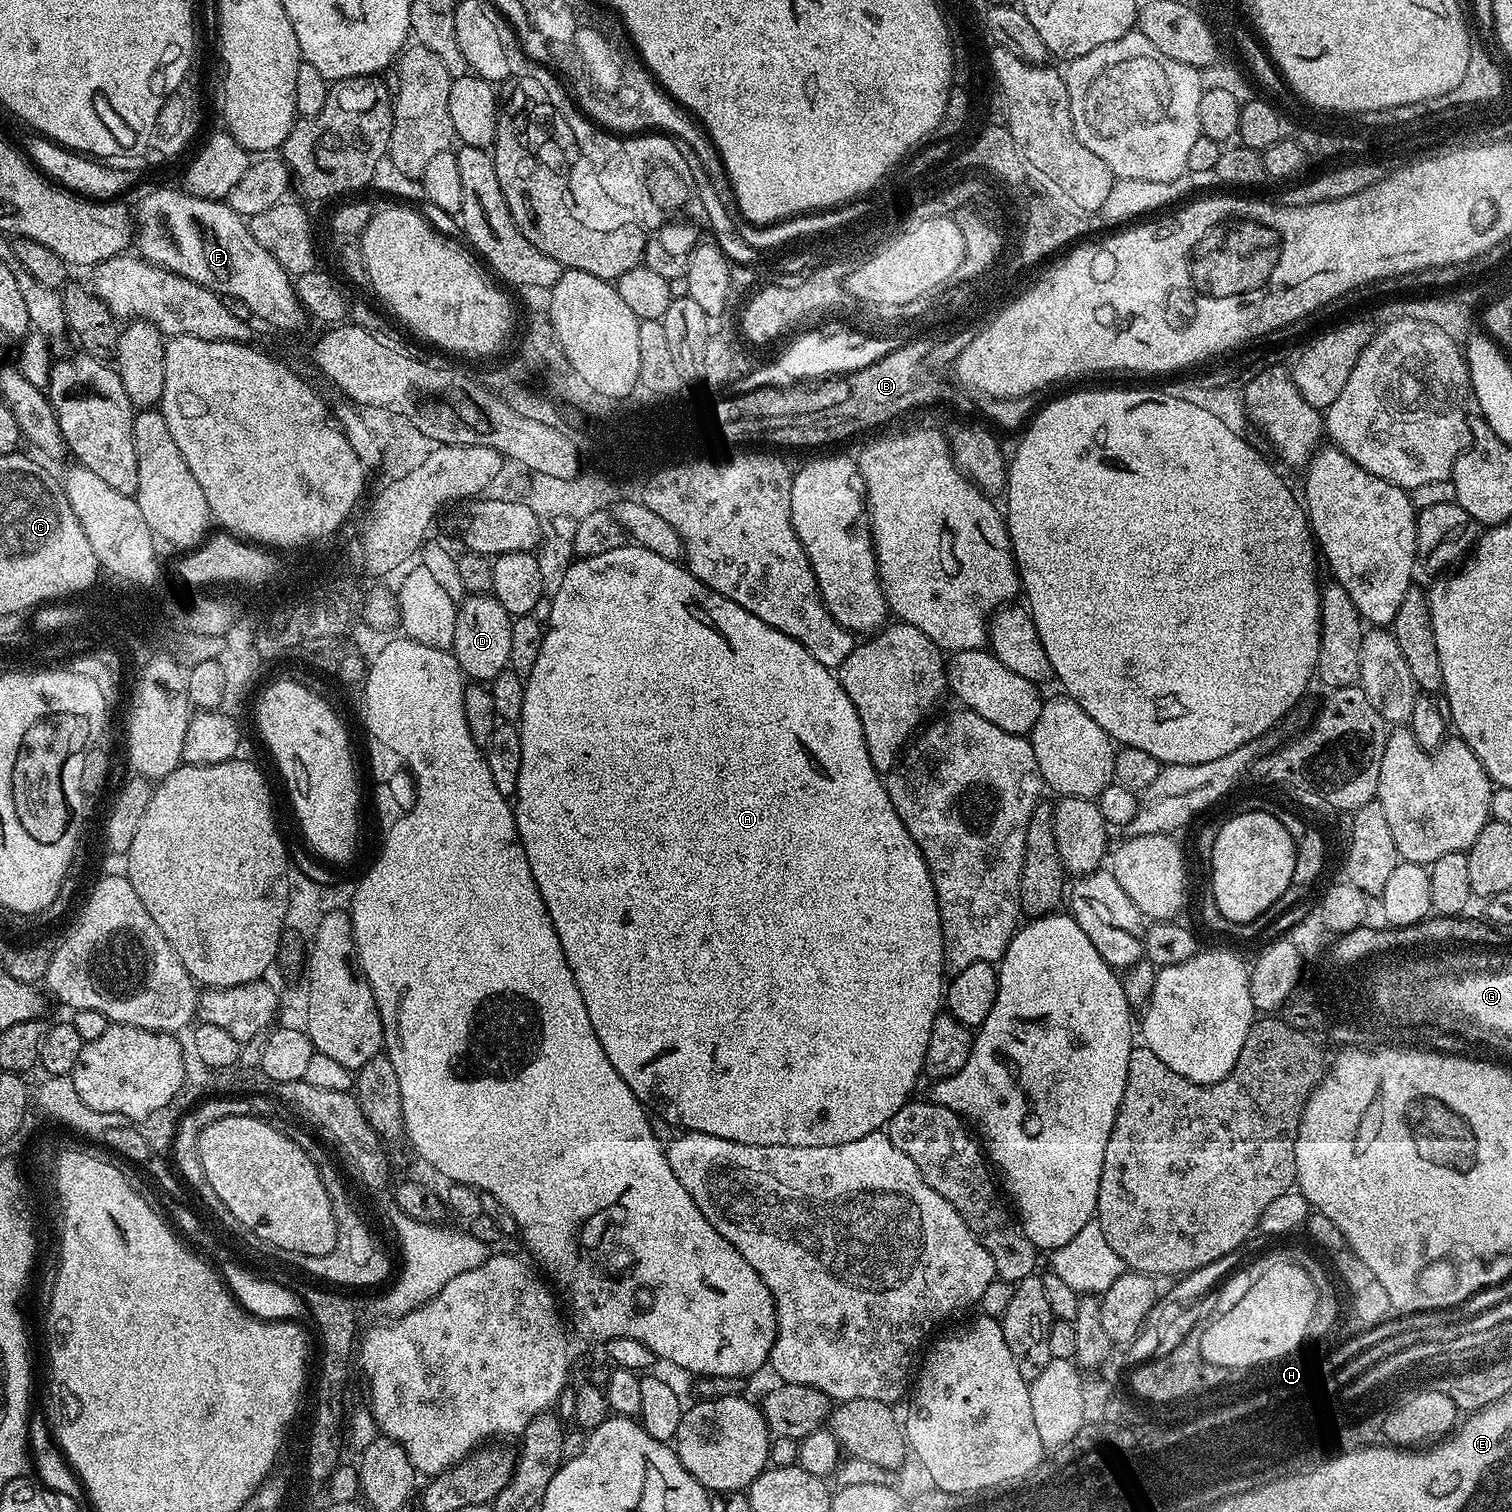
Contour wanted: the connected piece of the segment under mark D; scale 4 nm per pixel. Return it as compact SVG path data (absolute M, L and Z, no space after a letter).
M468 594L459 601L454 618L454 642L451 653L465 677L472 682L491 682L508 668L510 630L513 617L491 594Z

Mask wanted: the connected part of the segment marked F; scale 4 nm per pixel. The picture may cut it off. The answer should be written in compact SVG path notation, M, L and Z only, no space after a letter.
M160 188L157 192L152 192L149 196L144 196L140 200L140 205L134 208L134 248L143 259L148 260L152 264L159 264L162 268L167 268L169 272L184 276L187 280L193 280L195 284L202 284L214 293L223 296L236 296L242 302L246 302L249 313L253 317L255 315L260 320L265 320L272 328L281 328L284 332L292 332L295 328L300 328L306 321L306 313L304 305L300 303L299 296L296 295L296 285L293 277L289 276L287 270L278 262L278 258L274 258L274 254L270 254L270 250L266 250L266 246L261 246L254 238L249 221L245 217L236 213L231 206L224 200L207 200L206 198L198 198L191 196L186 190L176 188Z

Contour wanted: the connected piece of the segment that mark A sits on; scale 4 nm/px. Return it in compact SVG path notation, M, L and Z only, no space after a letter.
M623 546L607 550L604 554L571 561L562 586L551 597L552 609L544 629L542 650L538 650L534 670L530 670L524 680L522 714L518 721L522 738L522 766L518 770L514 811L516 829L526 850L534 882L542 894L542 902L546 902L554 930L558 934L558 942L562 942L566 962L582 994L582 1002L586 1002L590 1026L594 1026L594 1034L598 1034L598 1042L602 1042L602 1050L606 1050L610 1066L622 1074L622 1082L634 1090L645 1108L677 1129L714 1134L718 1138L743 1144L842 1146L846 1142L854 1142L866 1134L881 1131L915 1093L912 1091L916 1088L916 1079L921 1079L924 1071L926 1046L930 1046L930 1030L934 1026L934 1018L942 1012L942 997L946 992L944 939L938 902L928 867L922 858L922 850L918 850L914 838L910 838L906 826L902 826L902 818L898 818L884 789L881 773L870 762L866 738L862 734L862 722L858 722L858 710L854 710L854 702L846 698L846 690L842 690L839 675L833 669L822 666L822 662L818 662L810 650L794 642L794 638L774 630L774 626L766 626L762 618L750 614L750 610L742 610L738 602L730 602L730 598L710 590L710 586L689 572L683 563L667 560L639 546L631 547Z

